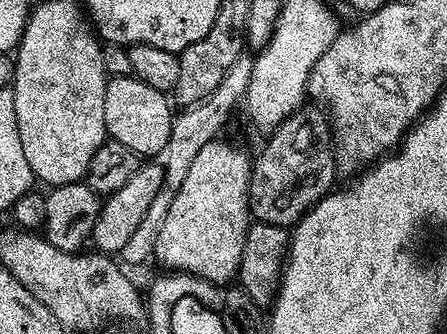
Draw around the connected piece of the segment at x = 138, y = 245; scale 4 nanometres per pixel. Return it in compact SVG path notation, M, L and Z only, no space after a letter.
M250 54L239 55L237 61L233 61L233 65L229 65L229 73L225 73L221 85L217 85L217 89L213 89L213 93L209 93L209 97L205 97L205 101L194 103L192 107L182 108L172 118L167 150L161 156L165 173L163 191L157 193L157 197L153 197L153 202L149 205L145 217L141 217L136 231L129 236L129 241L125 241L125 245L117 253L118 258L128 268L130 268L129 266L135 267L138 263L143 263L146 259L150 260L154 256L157 236L161 234L161 225L165 221L165 213L169 213L169 205L173 205L173 197L185 182L185 177L189 174L189 169L197 157L197 152L205 145L216 142L220 138L219 130L226 125L231 114L235 111L235 106L238 103L240 106L244 102L249 89L249 77L253 77L254 64L254 58Z

